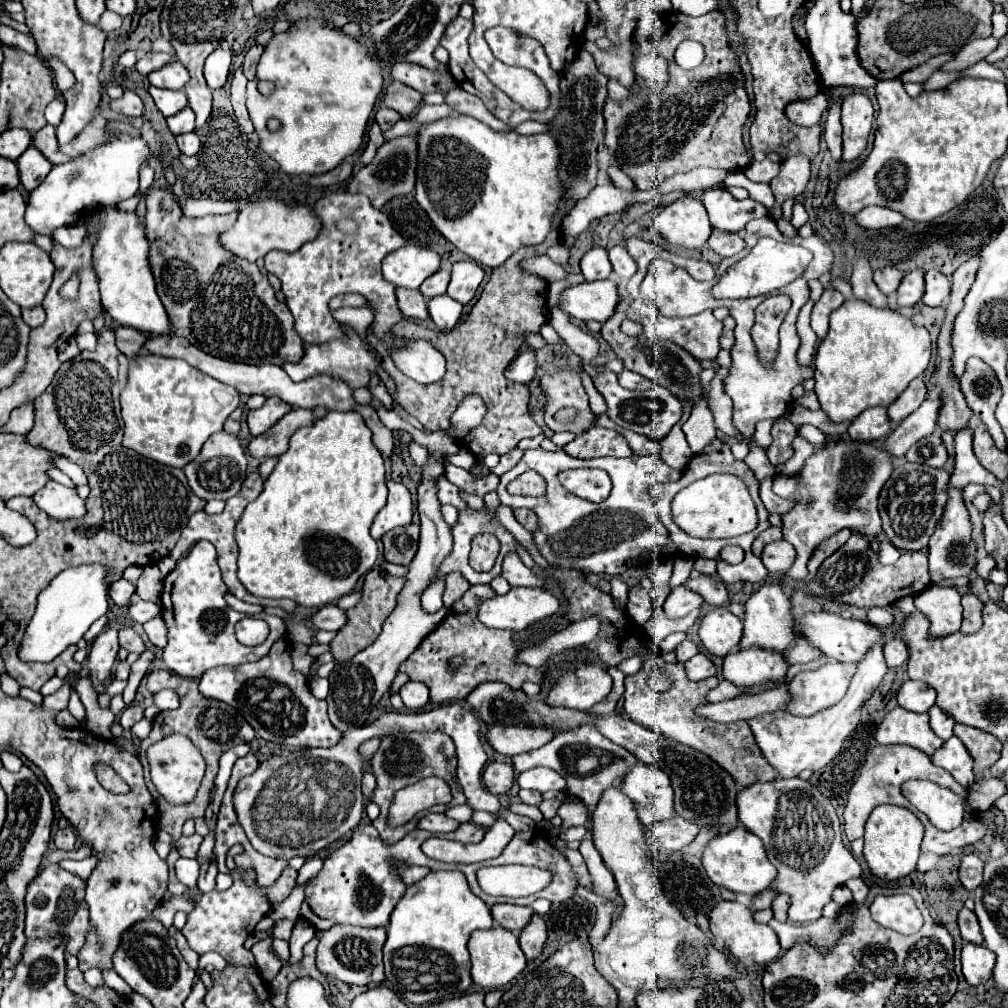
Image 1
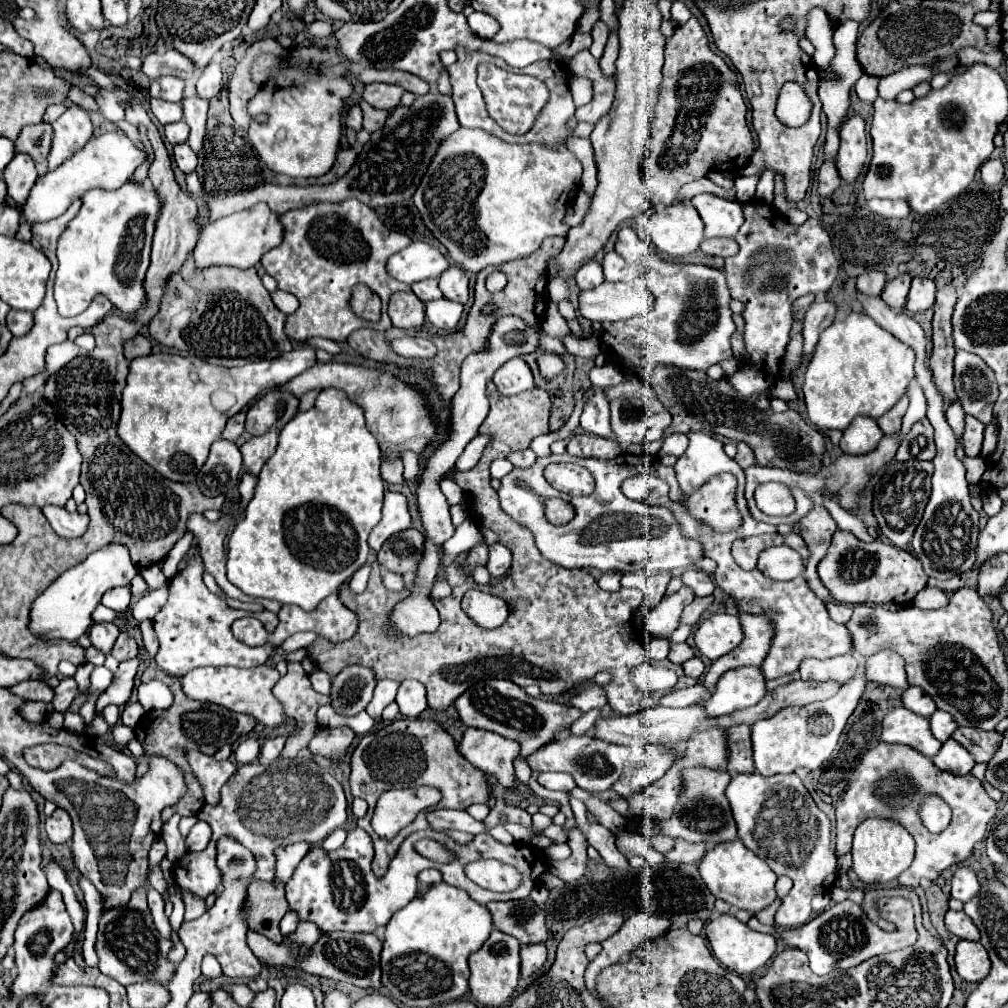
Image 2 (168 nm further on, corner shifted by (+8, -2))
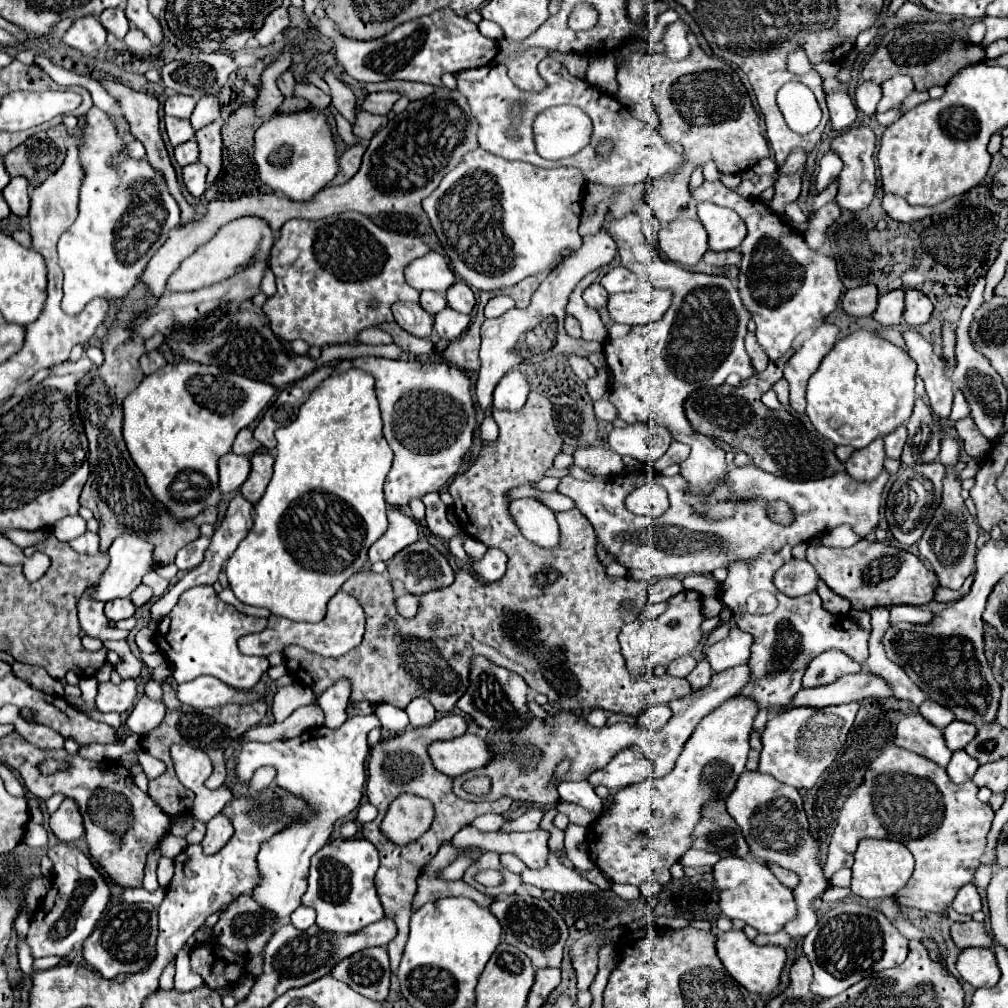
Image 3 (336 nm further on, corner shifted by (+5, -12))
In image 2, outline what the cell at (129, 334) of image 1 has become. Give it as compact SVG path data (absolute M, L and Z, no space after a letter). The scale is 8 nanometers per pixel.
M138 334L136 338L124 342L124 354L128 360L140 358L140 356L148 356L152 352L152 344L148 338L144 338L142 334Z

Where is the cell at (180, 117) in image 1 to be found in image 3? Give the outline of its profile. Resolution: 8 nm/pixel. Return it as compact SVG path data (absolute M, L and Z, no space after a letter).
M195 138L189 140L189 142L183 142L183 144L179 144L179 146L175 146L175 160L179 162L179 166L197 162L197 156L199 156L199 150L197 150Z

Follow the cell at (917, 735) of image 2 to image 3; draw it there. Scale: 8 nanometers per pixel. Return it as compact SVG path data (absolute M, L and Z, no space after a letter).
M921 714L905 716L897 724L895 746L925 756L939 766L947 766L947 762L951 760L951 750L945 746L943 732L939 728L933 728L933 724L921 718Z

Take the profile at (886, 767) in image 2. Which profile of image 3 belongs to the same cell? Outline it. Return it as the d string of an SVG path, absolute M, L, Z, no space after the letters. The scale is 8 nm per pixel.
M891 744L869 764L863 784L845 800L831 836L823 868L825 876L831 878L837 870L853 866L853 854L861 838L897 840L915 856L915 872L905 888L895 894L897 904L943 912L953 902L957 890L973 880L987 846L995 812L977 798L977 790L973 782L953 784L945 768Z

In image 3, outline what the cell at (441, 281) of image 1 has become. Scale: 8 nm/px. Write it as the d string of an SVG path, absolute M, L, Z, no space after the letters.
M425 290L425 292L421 292L421 306L423 306L423 310L425 310L427 314L435 316L435 314L439 314L443 308L447 308L447 300L445 300L445 296L439 294L439 292Z

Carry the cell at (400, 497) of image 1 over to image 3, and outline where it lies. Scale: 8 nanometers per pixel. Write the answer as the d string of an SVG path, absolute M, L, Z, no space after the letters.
M389 506L387 508L387 518L389 518L389 528L387 532L371 546L369 550L369 560L373 562L387 562L391 560L399 550L407 548L409 544L417 542L417 524L413 518L403 514L399 508Z

